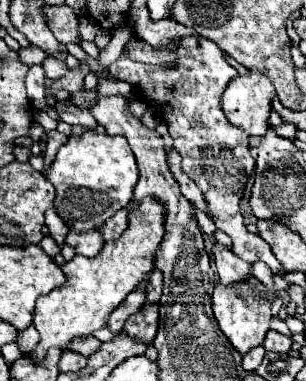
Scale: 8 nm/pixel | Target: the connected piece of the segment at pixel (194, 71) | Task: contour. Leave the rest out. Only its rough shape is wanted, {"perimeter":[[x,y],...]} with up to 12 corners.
{"perimeter":[[183,37],[177,67],[123,53],[109,73],[169,125],[235,255],[289,271],[239,209],[249,135],[219,107],[237,71],[213,41]]}

